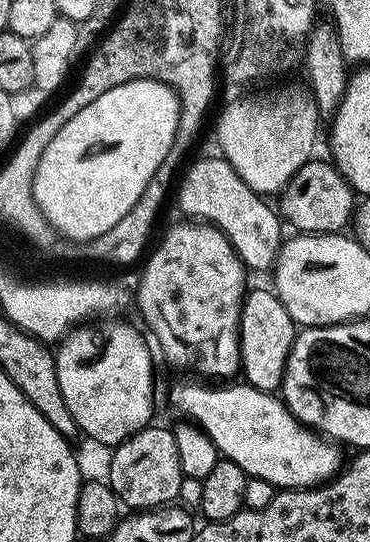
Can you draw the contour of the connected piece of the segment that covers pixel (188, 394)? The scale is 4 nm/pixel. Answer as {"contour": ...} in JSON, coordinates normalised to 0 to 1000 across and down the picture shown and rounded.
{"contour":[[[500,707],[492,714],[478,714],[468,721],[468,751],[484,764],[500,766],[503,775],[519,777],[530,786],[541,788],[546,795],[559,799],[559,806],[570,806],[570,814],[586,825],[586,830],[597,834],[605,845],[619,847],[635,858],[646,858],[646,865],[657,865],[670,873],[676,884],[708,884],[762,906],[822,906],[835,902],[835,869],[846,865],[846,876],[851,876],[851,862],[862,854],[862,869],[868,869],[868,858],[873,851],[884,847],[884,832],[878,832],[881,821],[892,815],[886,808],[870,806],[859,797],[832,790],[822,780],[811,780],[805,773],[786,760],[768,742],[746,727],[724,729],[711,725],[700,718],[670,710],[649,710],[651,714],[551,714],[543,707]]]}

